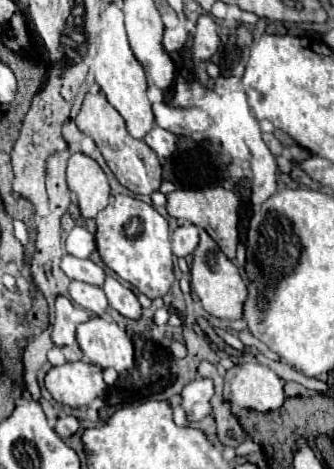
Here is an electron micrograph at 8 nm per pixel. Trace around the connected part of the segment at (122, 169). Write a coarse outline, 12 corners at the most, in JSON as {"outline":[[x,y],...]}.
{"outline":[[86,93],[76,125],[130,191],[162,183],[158,157],[128,133],[102,93]]}

